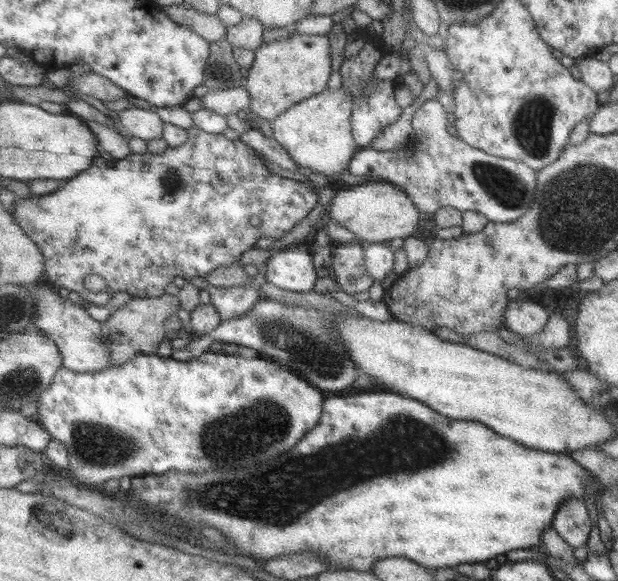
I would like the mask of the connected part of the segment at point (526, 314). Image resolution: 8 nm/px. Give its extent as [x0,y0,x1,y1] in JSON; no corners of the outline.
[503,300,551,336]

